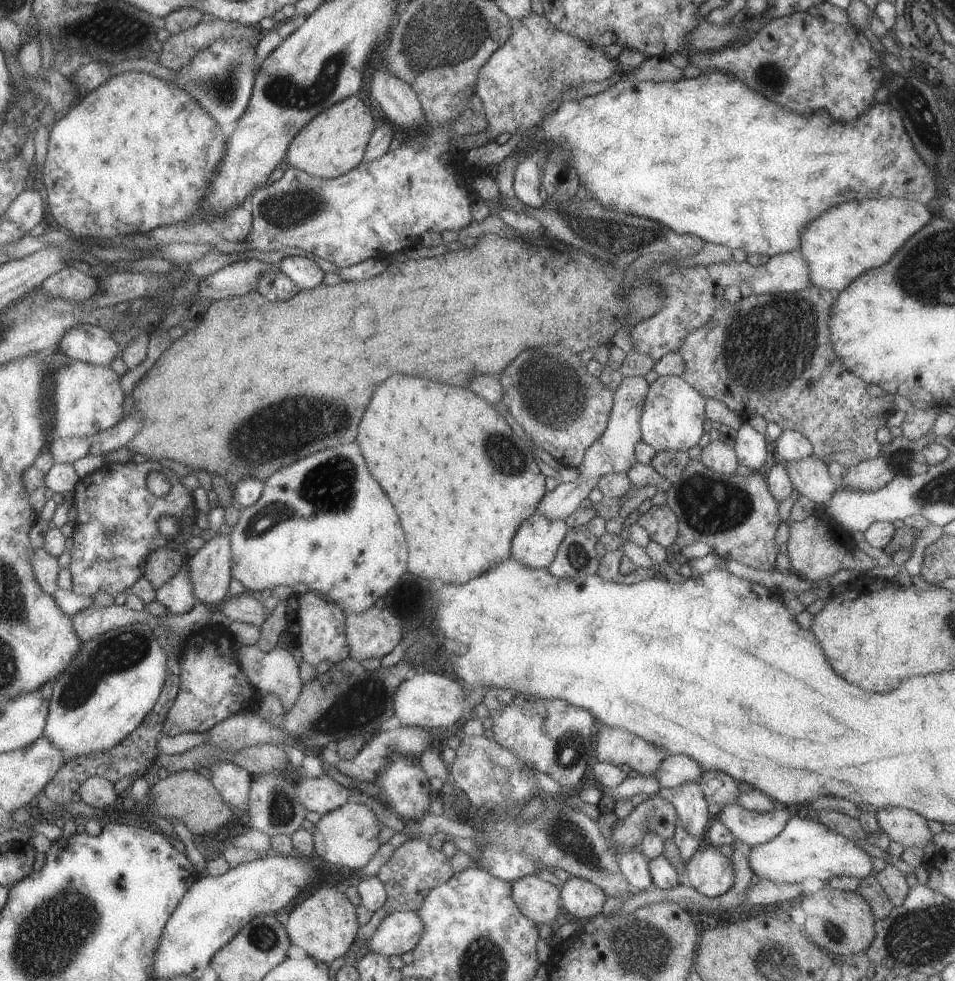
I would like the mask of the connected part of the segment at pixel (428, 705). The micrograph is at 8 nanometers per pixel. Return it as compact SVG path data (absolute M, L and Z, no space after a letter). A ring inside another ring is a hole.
M427 669L412 672L396 688L393 706L394 716L403 725L418 726L424 729L444 729L455 724L464 711L467 688L457 680L439 672Z

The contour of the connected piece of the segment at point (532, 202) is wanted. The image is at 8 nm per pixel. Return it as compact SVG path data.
M535 156L525 158L523 162L516 164L516 169L513 172L512 187L515 198L531 208L539 208L541 204L539 199L540 163Z

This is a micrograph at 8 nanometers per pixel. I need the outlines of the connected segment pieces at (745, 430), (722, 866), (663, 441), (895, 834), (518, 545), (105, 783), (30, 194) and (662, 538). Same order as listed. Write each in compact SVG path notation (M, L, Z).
M741 422L736 430L734 451L738 464L751 473L765 470L764 458L767 456L765 436L755 431L747 422Z
M700 844L685 862L685 876L690 885L706 897L721 896L733 884L730 860L713 845Z
M659 375L649 386L640 416L641 441L647 443L656 452L686 451L695 446L704 433L701 426L706 418L704 413L704 398L690 384L675 375Z
M883 807L877 809L873 815L877 819L880 830L904 848L916 846L922 850L932 840L926 820L912 810Z
M529 515L510 540L510 556L530 569L546 569L557 554L567 527L559 519Z
M91 775L79 786L77 793L88 807L89 811L105 810L105 806L111 806L119 802L120 796L115 794L112 783L107 779Z
M25 188L11 201L4 218L17 223L24 234L28 234L39 222L46 221L45 215L39 192Z
M666 504L651 505L635 522L647 532L650 540L659 543L667 550L674 551L678 538L678 524L676 516Z

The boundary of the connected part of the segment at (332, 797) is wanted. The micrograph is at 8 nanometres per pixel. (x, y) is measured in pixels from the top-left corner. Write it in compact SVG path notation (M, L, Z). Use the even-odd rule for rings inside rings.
M327 775L322 777L304 777L296 780L298 801L306 811L324 815L345 804L350 796L347 788Z

